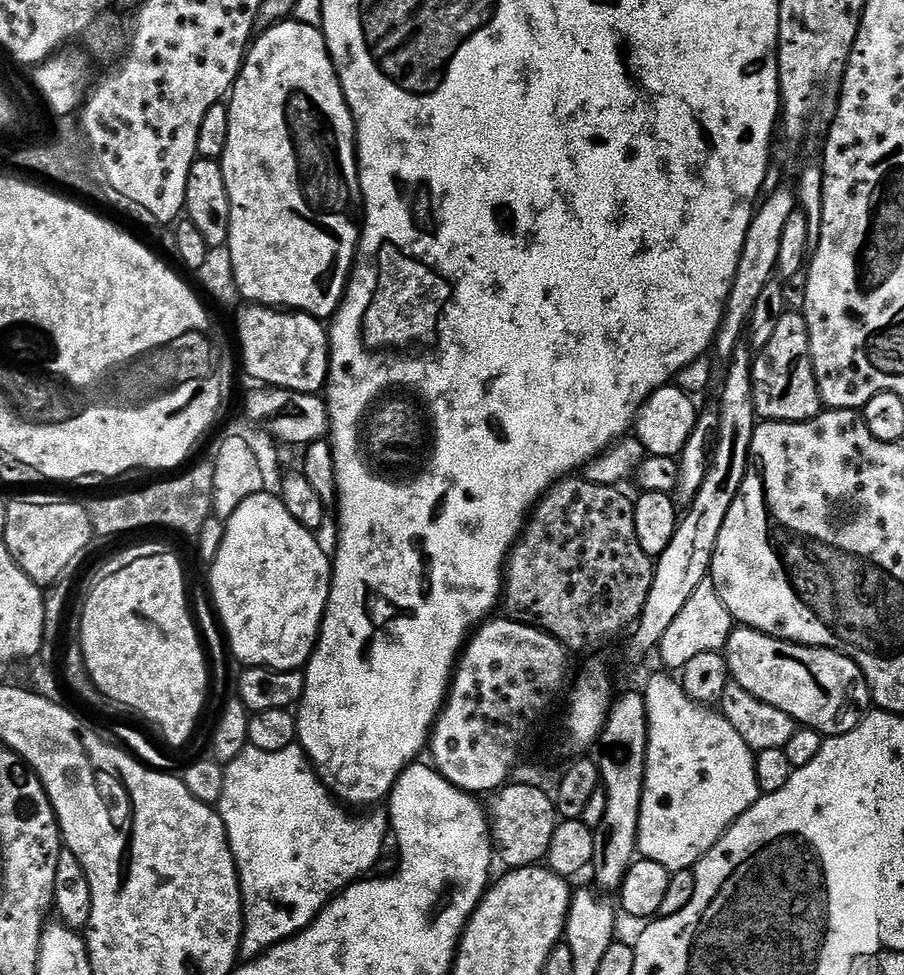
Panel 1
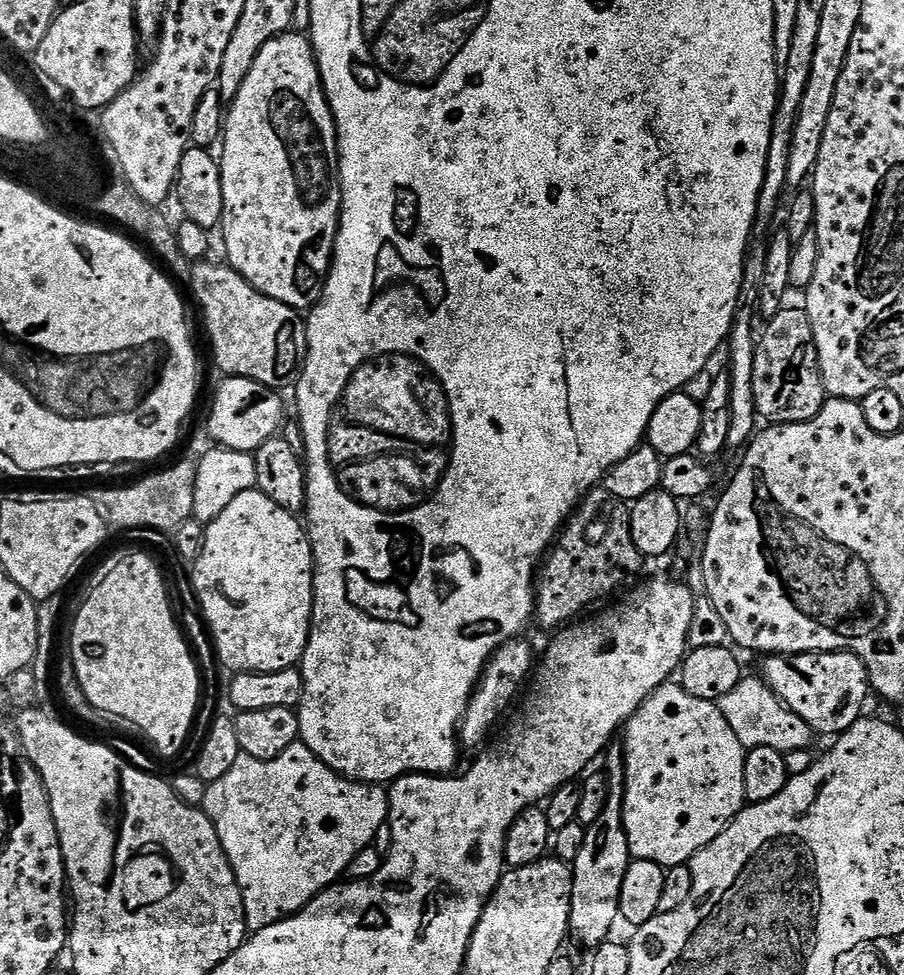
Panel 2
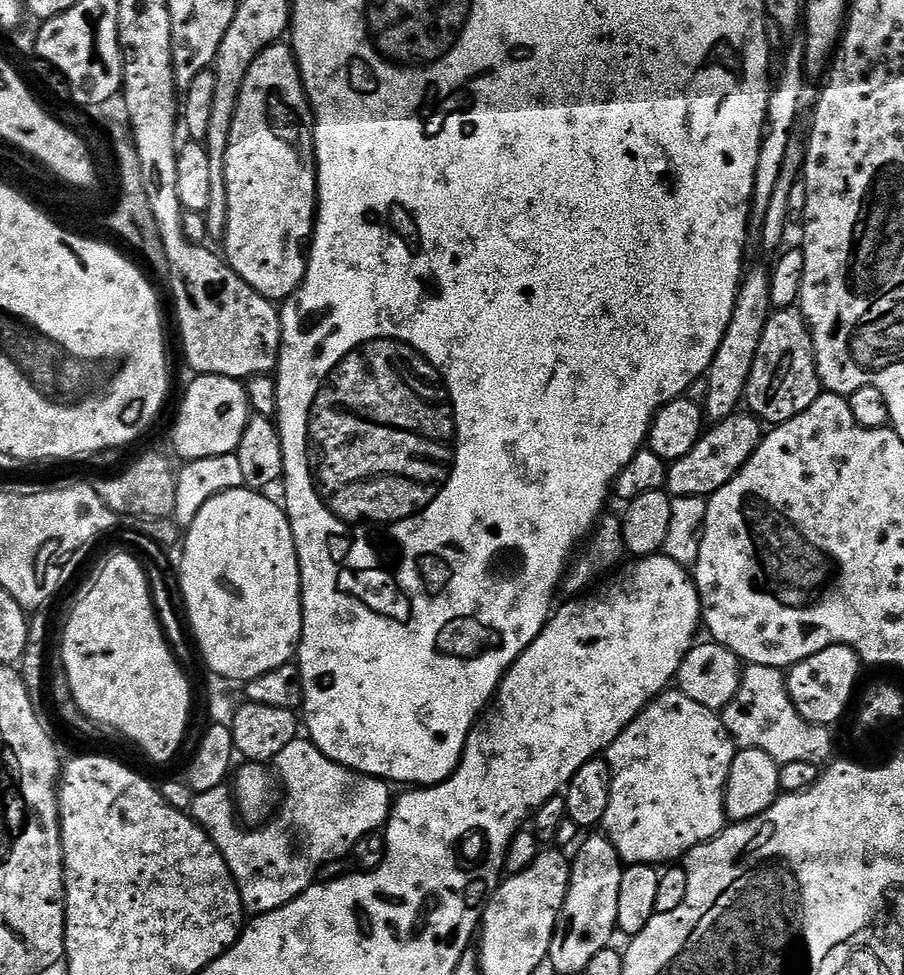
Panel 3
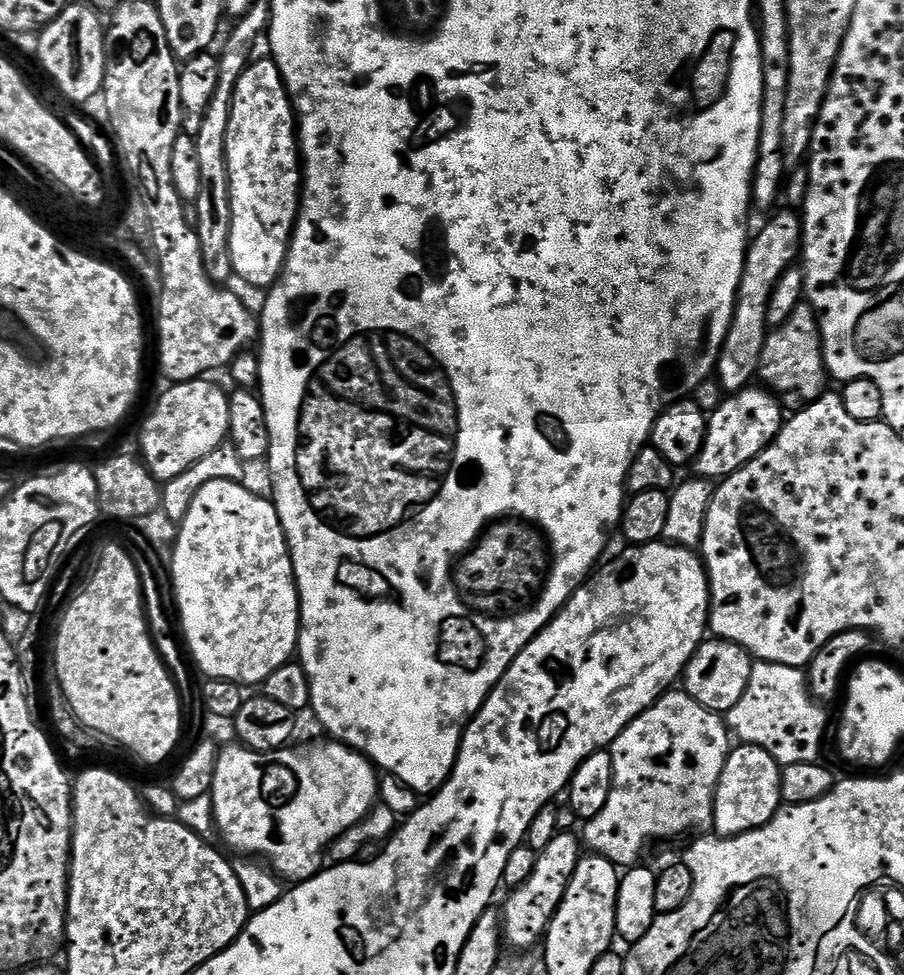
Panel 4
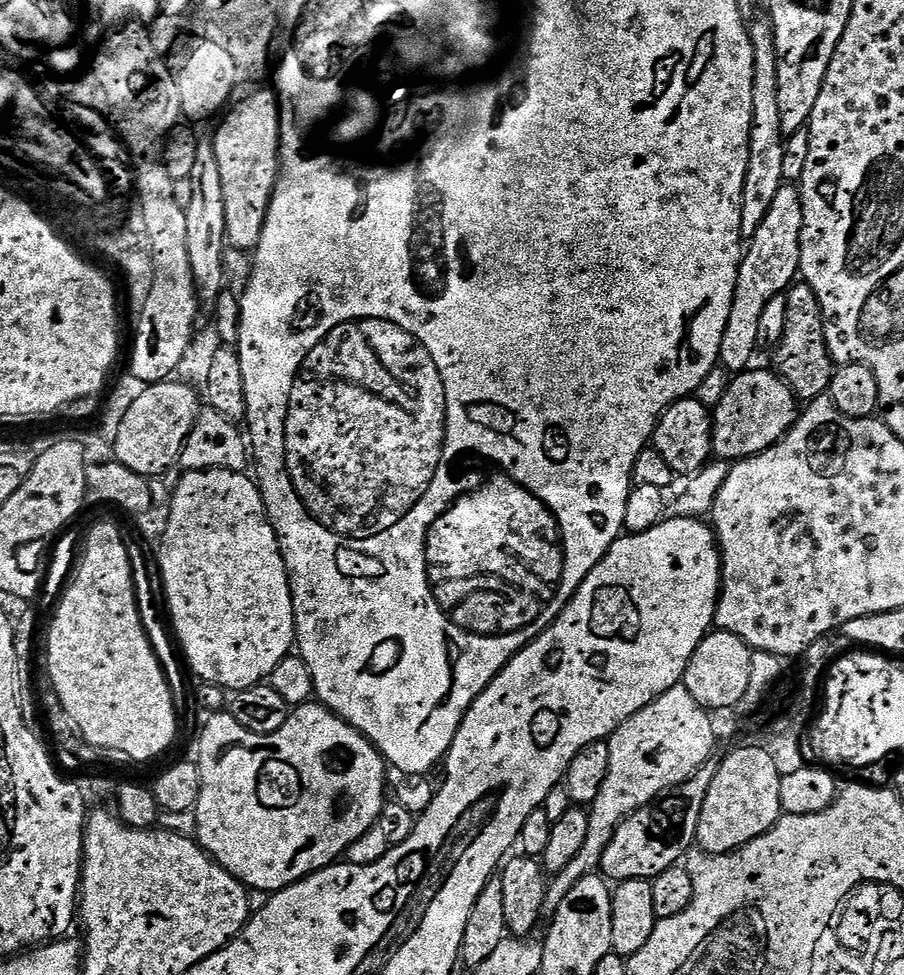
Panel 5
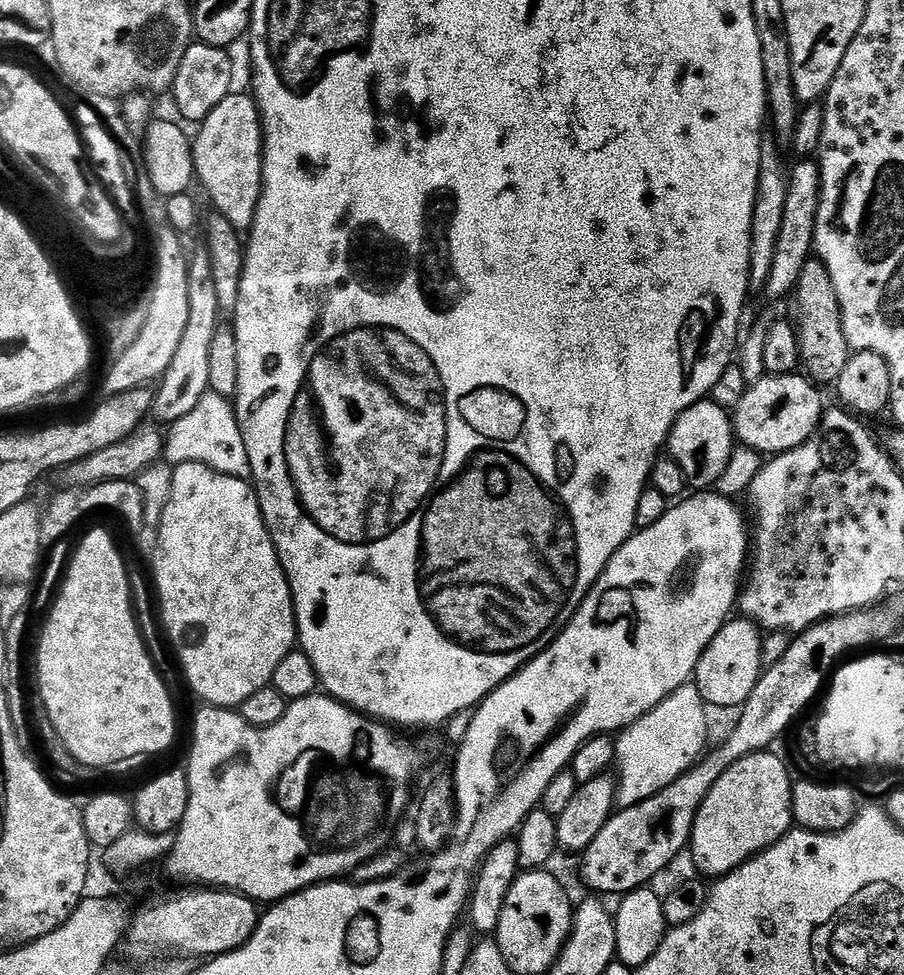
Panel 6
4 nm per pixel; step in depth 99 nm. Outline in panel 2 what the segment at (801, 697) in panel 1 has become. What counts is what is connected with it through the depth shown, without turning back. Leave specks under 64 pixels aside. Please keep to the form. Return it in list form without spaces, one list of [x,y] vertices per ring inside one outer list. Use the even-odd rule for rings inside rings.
[[[803,652],[800,656],[786,656],[783,654],[768,654],[763,657],[764,672],[762,678],[776,691],[782,703],[794,710],[798,718],[802,718],[812,728],[813,733],[824,736],[839,737],[856,720],[861,719],[862,712],[856,704],[844,704],[844,680],[852,676],[865,675],[864,664],[853,652]]]

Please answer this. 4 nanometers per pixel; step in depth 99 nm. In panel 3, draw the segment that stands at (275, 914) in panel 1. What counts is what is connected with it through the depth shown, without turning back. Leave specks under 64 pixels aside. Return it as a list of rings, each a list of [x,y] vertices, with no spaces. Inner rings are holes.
[[[307,738],[292,740],[290,746],[286,746],[286,750],[282,750],[278,757],[279,764],[280,776],[284,779],[284,792],[288,797],[284,800],[284,809],[281,810],[280,817],[270,821],[265,828],[245,826],[242,823],[234,803],[233,789],[227,783],[214,786],[214,790],[197,792],[192,798],[190,815],[222,854],[240,891],[245,913],[252,918],[266,914],[270,910],[278,910],[301,896],[317,879],[316,871],[323,864],[332,864],[335,860],[350,855],[371,832],[379,833],[387,825],[394,803],[394,792],[391,792],[393,789],[389,781],[379,780],[376,776],[361,776],[359,772],[351,772],[349,768],[335,764]],[[292,828],[300,839],[296,853],[292,853]]]

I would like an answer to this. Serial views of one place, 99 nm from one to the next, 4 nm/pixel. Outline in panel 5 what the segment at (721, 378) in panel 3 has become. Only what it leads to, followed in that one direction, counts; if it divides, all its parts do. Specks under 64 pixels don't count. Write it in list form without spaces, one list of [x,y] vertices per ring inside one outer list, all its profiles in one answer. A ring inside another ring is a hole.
[[[781,196],[775,200],[765,216],[752,245],[747,245],[744,258],[740,261],[732,314],[720,347],[720,364],[732,374],[739,374],[753,367],[752,359],[756,356],[756,347],[762,344],[760,327],[767,304],[776,296],[785,295],[800,276],[803,205],[797,199],[787,200]]]

